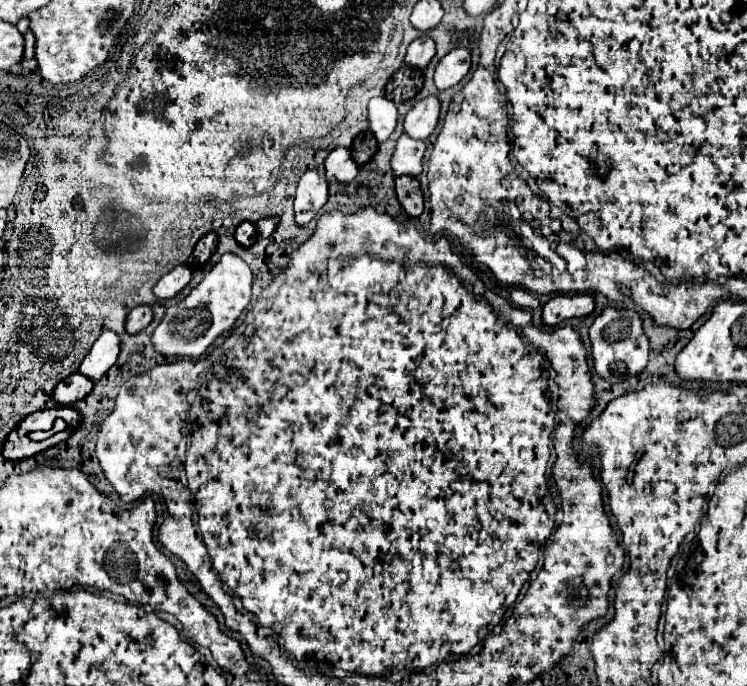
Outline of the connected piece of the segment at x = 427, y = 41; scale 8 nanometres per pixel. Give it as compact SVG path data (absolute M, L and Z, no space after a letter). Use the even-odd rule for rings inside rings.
M422 35L422 37L418 37L418 39L414 39L410 43L408 53L406 53L406 63L410 67L420 67L422 69L422 67L426 67L430 63L430 59L434 57L434 53L436 53L434 41L430 37Z

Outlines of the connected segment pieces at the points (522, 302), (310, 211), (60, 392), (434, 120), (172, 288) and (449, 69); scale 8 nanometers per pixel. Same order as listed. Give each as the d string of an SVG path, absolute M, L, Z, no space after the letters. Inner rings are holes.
M512 289L510 291L510 299L520 309L534 309L534 307L540 305L540 301L530 291L526 291L526 289Z
M316 169L306 171L296 189L296 199L294 199L294 209L296 209L296 223L306 225L310 223L318 211L324 207L328 199L328 181L326 177L318 175Z
M72 373L64 381L60 381L54 389L54 401L60 405L72 405L80 399L84 399L94 387L94 381L90 377L84 377L82 373Z
M426 97L422 101L418 101L404 119L404 131L410 137L416 137L420 141L426 141L432 131L438 125L438 117L440 117L440 99L438 97Z
M178 265L170 273L166 273L158 283L156 283L156 297L160 299L172 299L176 297L192 279L192 271L186 265Z
M456 47L452 49L448 55L444 55L436 67L434 73L434 83L438 89L448 89L454 87L462 81L462 77L466 77L468 69L470 69L470 51L466 47Z

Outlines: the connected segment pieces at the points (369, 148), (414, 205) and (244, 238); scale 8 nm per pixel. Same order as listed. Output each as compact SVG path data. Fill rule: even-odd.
M368 129L368 131L362 131L356 139L354 139L354 145L352 145L352 157L356 157L356 163L358 165L364 165L368 163L374 153L378 151L378 141L374 137L374 133Z
M410 175L396 177L396 193L398 193L400 205L406 209L410 217L418 217L424 211L424 197L416 177L410 177Z
M250 221L240 223L238 229L236 229L236 241L238 241L242 247L254 245L254 243L258 241L258 237L260 237L260 235L258 235L258 229L256 229L256 225L250 223Z

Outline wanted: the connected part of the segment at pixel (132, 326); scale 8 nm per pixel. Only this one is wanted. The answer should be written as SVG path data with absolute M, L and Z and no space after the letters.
M140 305L140 307L136 307L136 309L132 309L132 311L128 313L126 331L128 331L128 333L138 333L138 331L146 329L152 319L154 319L152 307L150 307L150 305Z

